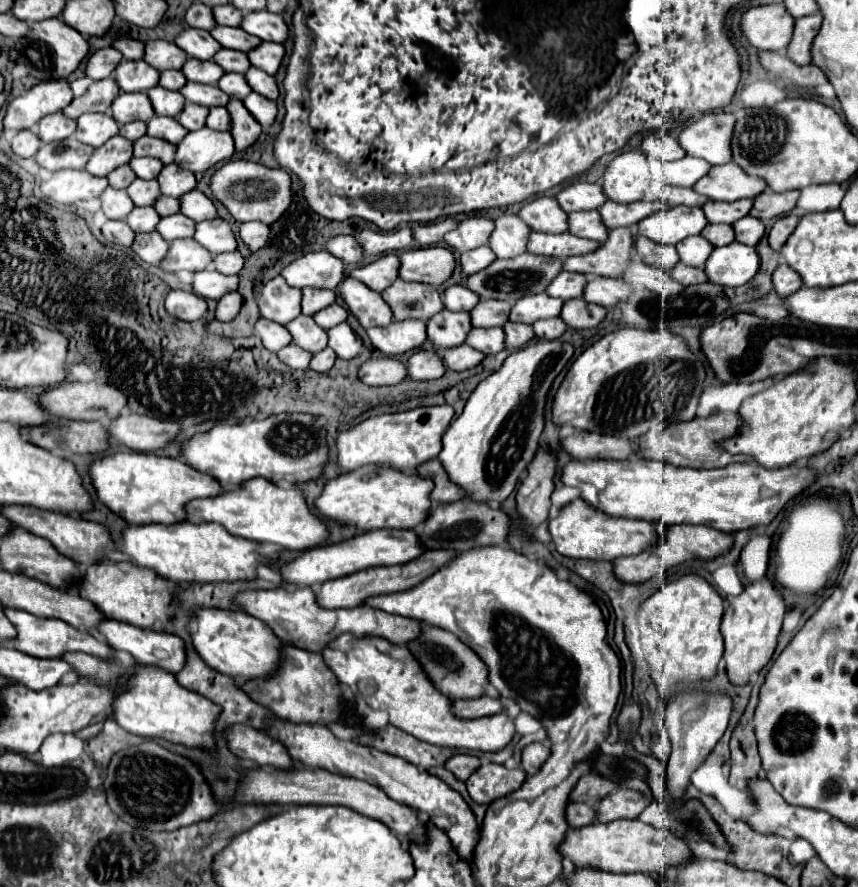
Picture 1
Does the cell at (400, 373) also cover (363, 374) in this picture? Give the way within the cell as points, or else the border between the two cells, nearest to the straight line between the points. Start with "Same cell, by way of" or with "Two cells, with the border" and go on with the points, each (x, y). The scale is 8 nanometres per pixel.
Same cell, by way of (381, 365)

